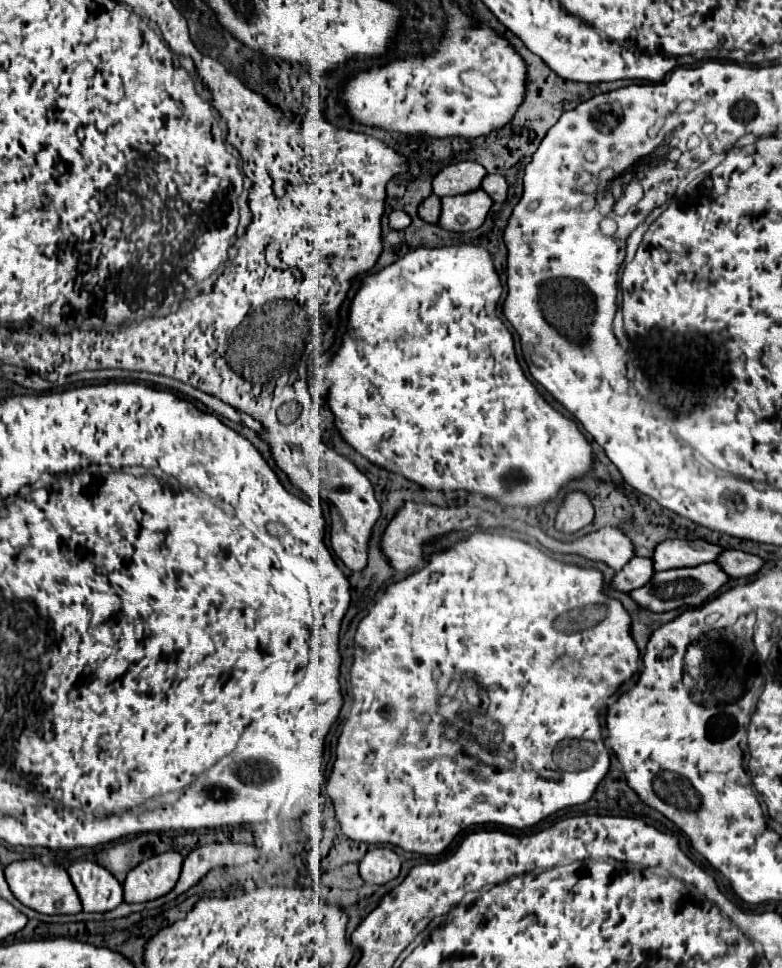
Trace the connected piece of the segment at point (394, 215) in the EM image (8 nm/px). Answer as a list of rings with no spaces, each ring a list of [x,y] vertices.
[[[392,210],[390,212],[390,228],[404,230],[406,226],[410,226],[410,216],[404,210]]]

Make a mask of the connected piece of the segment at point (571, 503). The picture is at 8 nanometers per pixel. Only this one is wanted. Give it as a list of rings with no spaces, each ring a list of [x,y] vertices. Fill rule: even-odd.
[[[572,492],[566,496],[562,508],[556,516],[556,530],[564,534],[574,534],[588,526],[594,518],[594,508],[584,492]]]

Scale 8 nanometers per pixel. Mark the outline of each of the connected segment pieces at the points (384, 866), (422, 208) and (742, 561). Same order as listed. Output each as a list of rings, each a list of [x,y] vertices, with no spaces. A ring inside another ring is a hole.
[[[388,848],[370,850],[360,862],[360,876],[370,884],[386,884],[400,872],[400,858]]]
[[[428,196],[420,206],[418,206],[418,216],[426,222],[436,224],[440,218],[440,198],[438,196]]]
[[[724,550],[716,564],[730,576],[730,578],[740,578],[740,576],[752,576],[760,570],[762,560],[754,554],[746,554],[742,550]]]

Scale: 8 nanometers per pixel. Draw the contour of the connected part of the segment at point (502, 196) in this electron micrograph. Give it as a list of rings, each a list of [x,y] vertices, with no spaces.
[[[488,174],[488,176],[482,180],[482,188],[488,192],[488,196],[490,196],[494,202],[504,202],[504,200],[506,200],[508,184],[506,184],[506,180],[504,180],[500,174]]]

